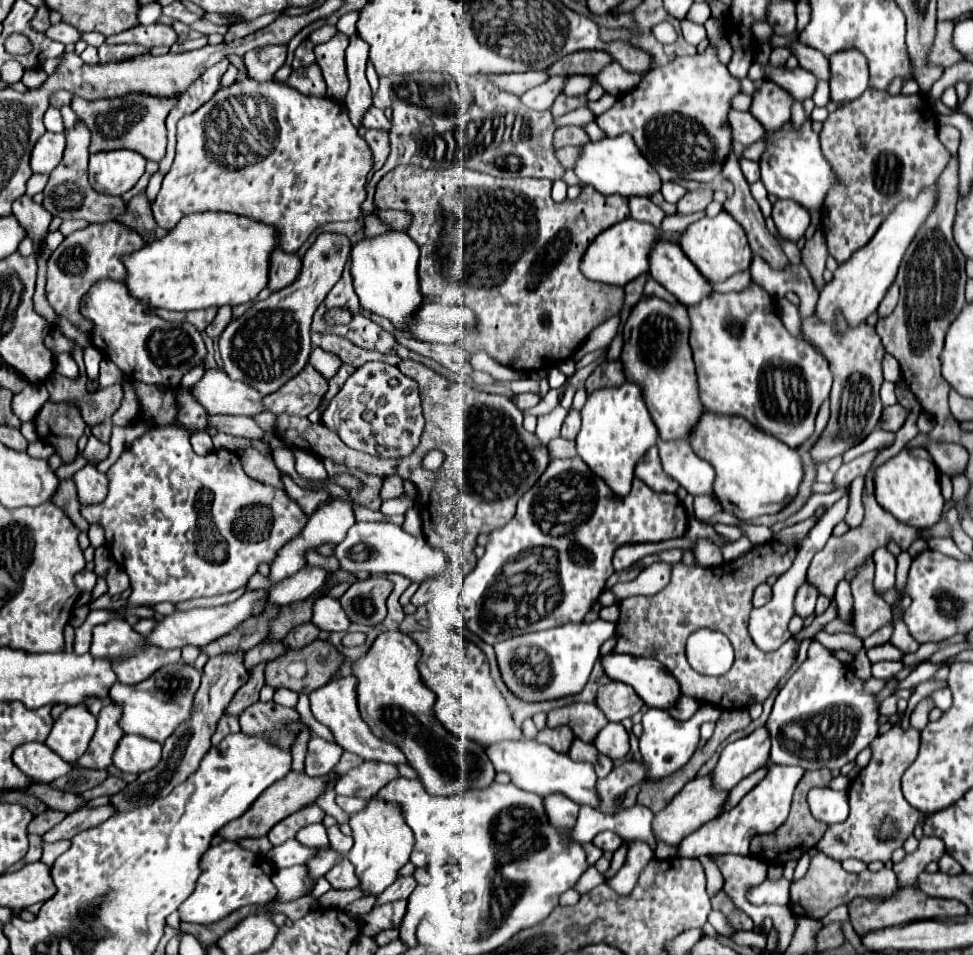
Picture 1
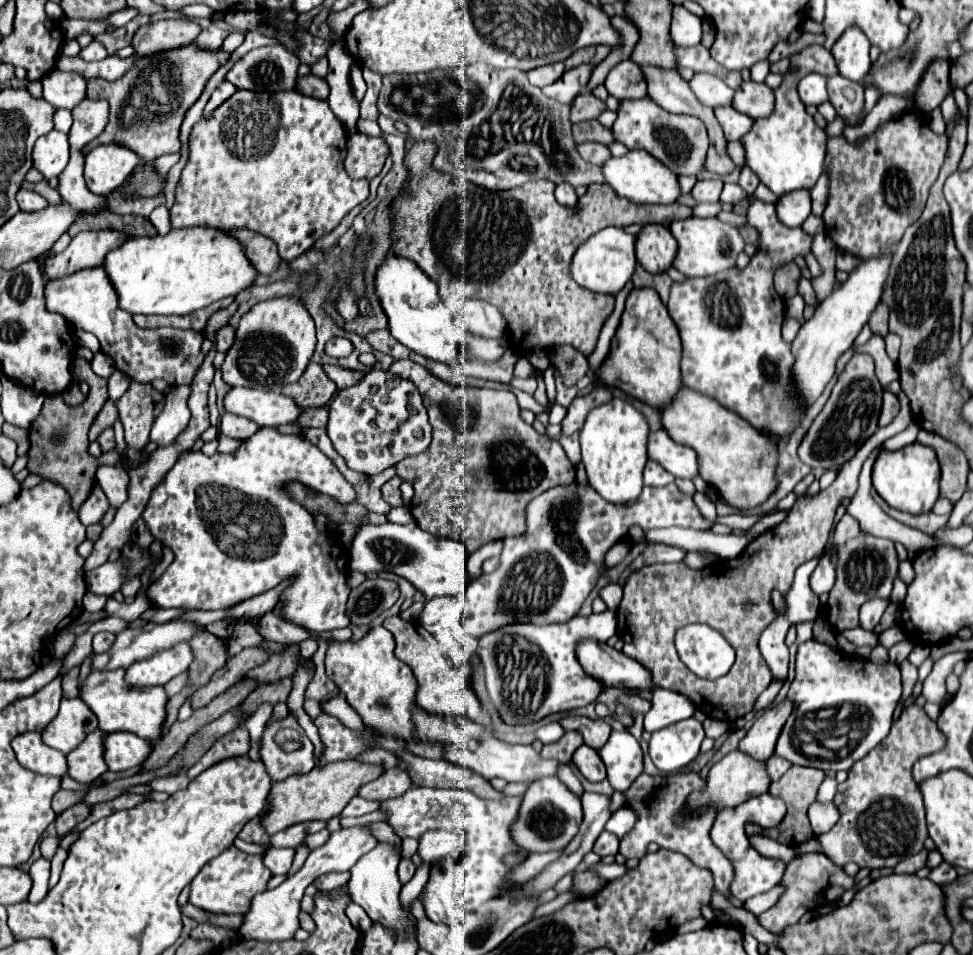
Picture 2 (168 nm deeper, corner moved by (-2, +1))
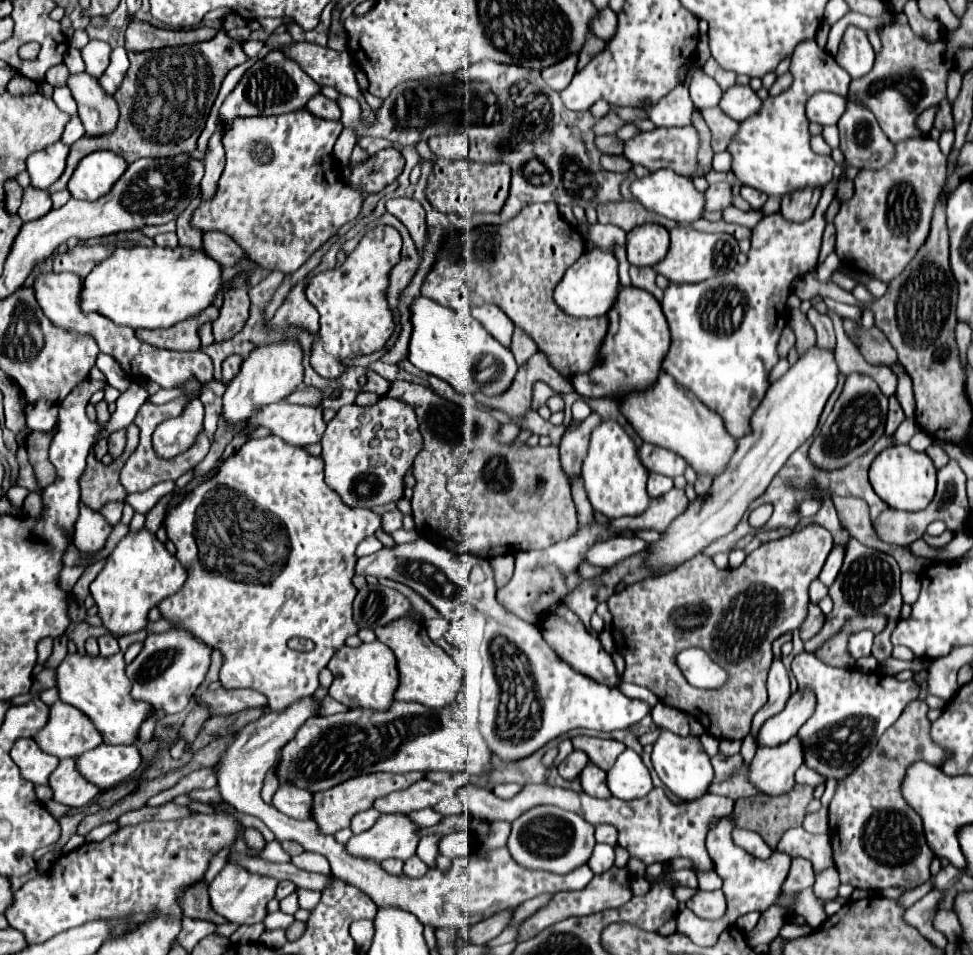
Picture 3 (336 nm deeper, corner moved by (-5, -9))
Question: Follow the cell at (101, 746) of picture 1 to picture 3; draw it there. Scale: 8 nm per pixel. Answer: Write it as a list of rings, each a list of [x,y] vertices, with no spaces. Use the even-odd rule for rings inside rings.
[[[66,758],[58,764],[54,774],[48,778],[48,786],[52,788],[52,800],[70,808],[88,806],[100,792],[94,784],[86,782],[78,774],[72,758]]]

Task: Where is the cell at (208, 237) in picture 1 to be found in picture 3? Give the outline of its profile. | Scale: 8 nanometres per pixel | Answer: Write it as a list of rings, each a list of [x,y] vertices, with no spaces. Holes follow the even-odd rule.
[[[116,248],[114,254],[106,260],[102,260],[94,270],[82,280],[82,312],[90,314],[102,314],[104,318],[112,320],[120,326],[130,328],[168,328],[174,326],[190,316],[196,316],[206,306],[212,304],[214,294],[220,292],[222,278],[220,278],[220,264],[212,258],[208,258],[204,252],[196,252],[190,248]]]

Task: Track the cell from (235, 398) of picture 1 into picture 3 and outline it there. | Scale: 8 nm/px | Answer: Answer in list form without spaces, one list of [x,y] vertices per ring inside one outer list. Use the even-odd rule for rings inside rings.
[[[276,402],[264,406],[252,420],[256,426],[270,428],[272,434],[280,436],[292,446],[308,446],[322,440],[326,422],[322,410],[316,406],[292,406],[286,402]]]

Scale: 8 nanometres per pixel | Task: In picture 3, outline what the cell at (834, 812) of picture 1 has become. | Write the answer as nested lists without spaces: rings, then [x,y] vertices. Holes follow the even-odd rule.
[[[804,828],[788,830],[782,836],[782,842],[778,842],[776,850],[786,852],[788,856],[804,856],[804,858],[808,858],[812,862],[816,874],[820,874],[822,870],[826,870],[826,868],[830,868],[834,864],[828,834],[816,836],[816,834],[808,834]]]

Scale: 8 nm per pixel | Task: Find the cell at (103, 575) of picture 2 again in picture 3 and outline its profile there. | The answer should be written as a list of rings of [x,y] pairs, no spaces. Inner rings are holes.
[[[142,528],[138,532],[128,532],[114,552],[106,558],[104,568],[90,584],[92,598],[98,606],[98,618],[102,626],[116,638],[146,630],[148,612],[156,608],[164,598],[176,594],[186,582],[186,570],[174,554],[152,534]]]

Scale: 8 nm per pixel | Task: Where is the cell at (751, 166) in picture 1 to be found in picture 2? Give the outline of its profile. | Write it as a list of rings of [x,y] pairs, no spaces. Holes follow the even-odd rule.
[[[745,166],[743,170],[741,170],[741,178],[739,178],[739,186],[749,194],[749,196],[753,196],[753,192],[755,192],[755,188],[757,188],[757,184],[759,184],[759,178],[755,178],[755,172],[749,172],[749,168]]]

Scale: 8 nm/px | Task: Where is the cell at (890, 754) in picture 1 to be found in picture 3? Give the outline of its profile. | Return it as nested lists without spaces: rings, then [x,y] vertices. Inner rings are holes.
[[[910,702],[894,726],[882,734],[870,756],[850,778],[842,778],[830,802],[830,842],[842,884],[858,890],[886,890],[892,886],[916,888],[930,880],[934,852],[928,848],[920,816],[906,806],[900,784],[906,768],[918,760],[942,766],[944,752],[930,740],[928,704]]]

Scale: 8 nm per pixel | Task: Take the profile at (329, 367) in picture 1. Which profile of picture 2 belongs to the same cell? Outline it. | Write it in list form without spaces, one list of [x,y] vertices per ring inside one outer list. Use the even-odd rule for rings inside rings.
[[[323,364],[323,370],[339,388],[349,388],[349,386],[357,384],[357,380],[361,380],[361,376],[363,376],[363,372],[359,372],[359,370],[339,368],[339,366],[331,366],[331,364]]]

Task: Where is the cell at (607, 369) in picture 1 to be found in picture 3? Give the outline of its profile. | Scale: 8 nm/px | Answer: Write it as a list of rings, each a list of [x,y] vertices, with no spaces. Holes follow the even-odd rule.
[[[590,414],[578,428],[574,428],[574,422],[566,428],[566,434],[560,442],[560,460],[562,460],[562,468],[570,482],[574,482],[574,478],[578,478],[586,450],[588,450],[590,434],[600,422],[602,420],[598,414]]]

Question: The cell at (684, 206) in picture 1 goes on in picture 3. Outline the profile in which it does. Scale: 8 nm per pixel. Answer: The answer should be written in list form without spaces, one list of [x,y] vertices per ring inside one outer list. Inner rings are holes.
[[[728,182],[710,184],[710,188],[706,190],[706,210],[708,212],[724,210],[730,204],[732,204],[732,186]]]

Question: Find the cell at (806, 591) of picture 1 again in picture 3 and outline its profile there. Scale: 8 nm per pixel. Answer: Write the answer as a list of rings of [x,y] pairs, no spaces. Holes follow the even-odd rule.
[[[834,544],[832,552],[830,552],[830,556],[828,556],[828,560],[826,560],[826,564],[824,564],[824,568],[822,568],[822,572],[820,572],[820,576],[818,576],[826,586],[830,586],[830,584],[834,582],[834,578],[838,576],[838,572],[840,572],[844,550],[846,550],[846,546],[844,546],[844,544]]]

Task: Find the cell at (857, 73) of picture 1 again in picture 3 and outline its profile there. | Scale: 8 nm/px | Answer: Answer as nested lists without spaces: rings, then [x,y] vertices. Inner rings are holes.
[[[848,26],[844,38],[840,42],[840,50],[836,62],[852,76],[860,78],[868,74],[874,66],[874,50],[864,30],[856,26]]]

